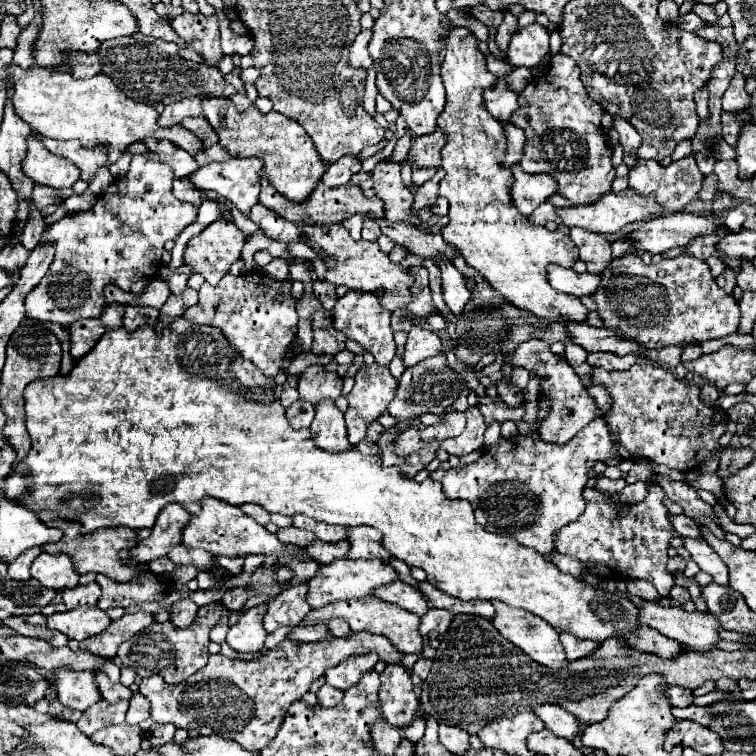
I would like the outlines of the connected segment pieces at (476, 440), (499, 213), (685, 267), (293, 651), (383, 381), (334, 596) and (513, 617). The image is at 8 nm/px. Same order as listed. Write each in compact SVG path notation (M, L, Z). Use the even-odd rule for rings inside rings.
M478 406L470 408L466 412L466 418L468 418L468 424L466 424L466 428L464 428L464 432L460 436L440 442L442 448L448 454L458 456L458 458L462 458L464 454L470 454L470 452L482 448L482 444L484 444L486 424L484 424L484 418L482 418L482 412L478 410Z
M452 28L452 32L448 34L446 58L442 62L442 80L446 86L446 108L438 118L438 126L448 134L448 144L442 150L442 168L446 170L446 176L440 182L440 196L448 198L450 202L450 222L440 230L444 240L452 244L462 254L466 264L478 270L490 282L490 286L498 290L500 296L516 304L516 308L532 312L534 316L548 322L586 322L588 308L580 302L580 298L556 292L546 278L548 264L560 264L564 268L574 266L574 262L578 260L576 244L570 240L570 236L562 232L550 232L544 226L530 224L528 218L522 216L512 204L512 172L510 168L500 166L500 160L504 158L504 130L488 114L482 98L484 88L496 88L496 76L488 72L486 56L480 52L478 40L472 30Z
M634 254L612 260L592 298L606 328L616 330L626 338L634 338L638 344L652 350L724 338L734 334L740 322L738 304L718 288L708 264L686 254L672 260L660 260L658 264L644 264L640 256Z
M350 632L342 638L326 634L318 642L308 642L296 648L294 642L284 640L274 650L256 660L240 662L222 654L210 656L208 664L180 684L166 684L160 676L142 678L138 692L150 700L150 716L160 724L174 724L176 728L198 730L202 736L224 736L236 740L242 748L258 752L276 736L284 716L294 700L300 700L310 684L318 680L328 666L336 666L352 654L376 652L382 662L396 664L400 654L384 636L368 632Z
M380 364L362 366L354 380L356 384L346 396L348 410L344 414L348 426L348 440L352 442L352 446L366 438L368 424L378 420L386 412L398 388L398 380L390 374L388 366Z
M336 558L332 564L320 566L318 572L306 582L308 584L308 604L312 608L322 608L334 600L350 600L350 598L368 598L372 590L398 580L394 568L382 560L350 560L350 558Z
M494 600L492 604L496 608L496 618L492 624L506 640L510 640L514 646L524 650L534 662L544 664L548 668L564 668L564 664L568 664L568 658L564 656L564 648L560 644L560 632L556 628L548 626L542 618L538 618L530 612L524 612L520 608L512 608L512 606L498 602L498 600Z

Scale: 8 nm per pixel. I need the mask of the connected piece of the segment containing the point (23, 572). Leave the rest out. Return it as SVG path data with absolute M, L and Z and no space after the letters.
M30 548L22 552L14 562L8 564L8 576L12 580L30 580L30 564L34 562L34 558L38 558L40 552L40 548Z

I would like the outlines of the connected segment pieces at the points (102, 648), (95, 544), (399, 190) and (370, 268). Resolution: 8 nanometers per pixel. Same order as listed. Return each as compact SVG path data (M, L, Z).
M148 612L124 614L122 618L110 622L102 634L96 634L96 636L80 642L80 650L86 650L100 658L114 658L118 646L124 640L130 640L134 634L148 628L152 622L154 622L154 618Z
M38 512L40 520L48 526L56 526L64 532L62 540L54 542L54 544L44 544L42 550L48 554L68 554L72 558L72 564L76 568L78 574L86 574L86 572L96 572L96 574L104 574L116 582L128 582L132 576L144 574L148 572L148 566L138 566L138 568L130 568L130 566L122 566L122 558L120 552L122 550L130 550L136 546L136 532L130 528L108 528L108 530L100 530L94 534L80 534L80 524L72 522L72 520L64 520L62 516L56 516L56 512Z
M380 162L372 170L374 190L376 196L384 202L386 218L390 222L406 222L412 226L420 224L420 216L412 212L414 206L414 194L406 188L400 176L400 164L396 162Z
M334 224L334 226L300 226L300 230L306 234L308 240L314 240L322 250L326 250L330 256L336 258L338 266L334 270L328 270L328 282L332 282L334 286L346 286L350 290L360 290L360 292L376 292L382 290L382 298L380 304L384 310L394 312L398 308L406 308L406 304L412 302L412 294L410 294L410 286L412 286L412 274L410 268L402 266L402 264L394 264L390 262L388 254L382 252L378 248L376 242L354 242L348 234L348 230L342 224Z

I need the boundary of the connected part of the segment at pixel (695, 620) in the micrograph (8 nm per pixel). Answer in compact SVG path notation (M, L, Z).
M646 602L638 608L638 620L660 634L678 640L680 644L696 650L710 652L720 640L720 622L712 614L702 614L698 610L686 612L682 608L666 608L656 602Z

